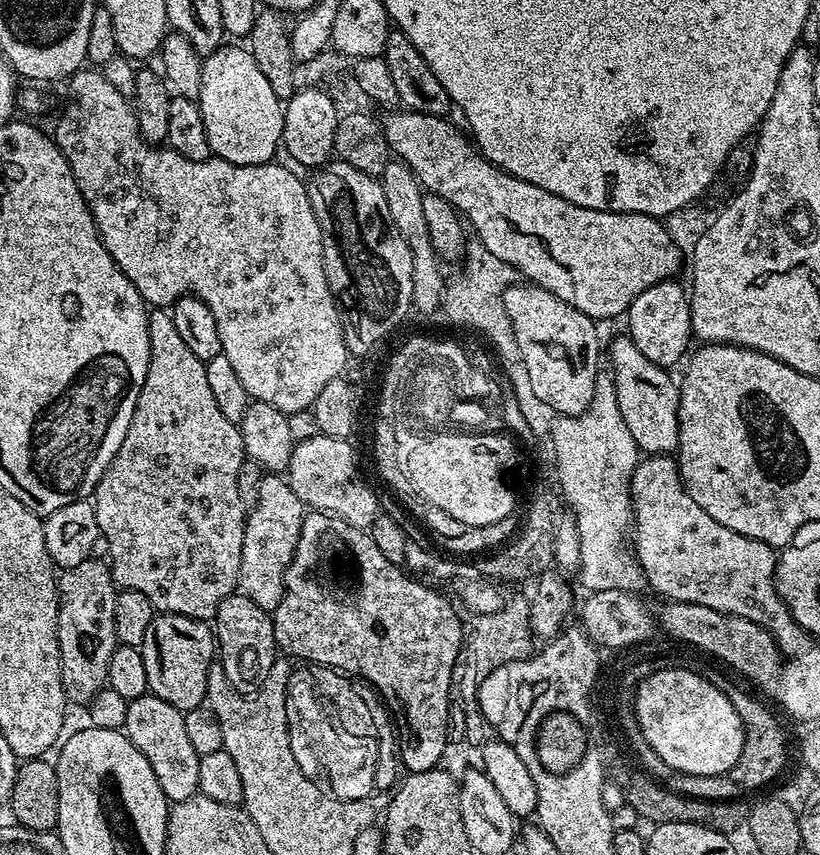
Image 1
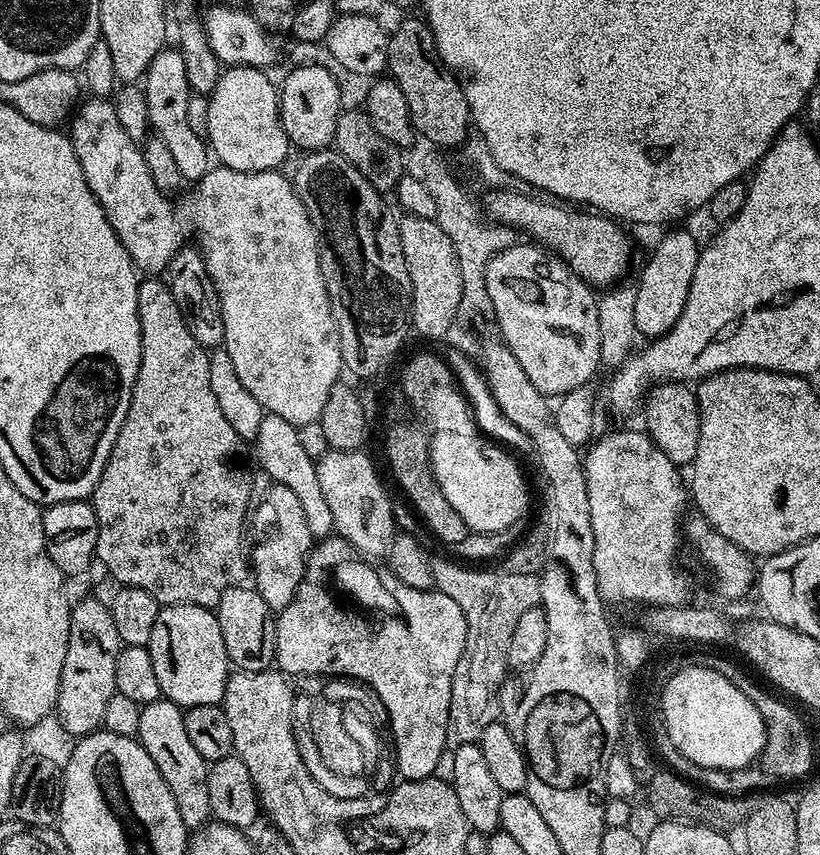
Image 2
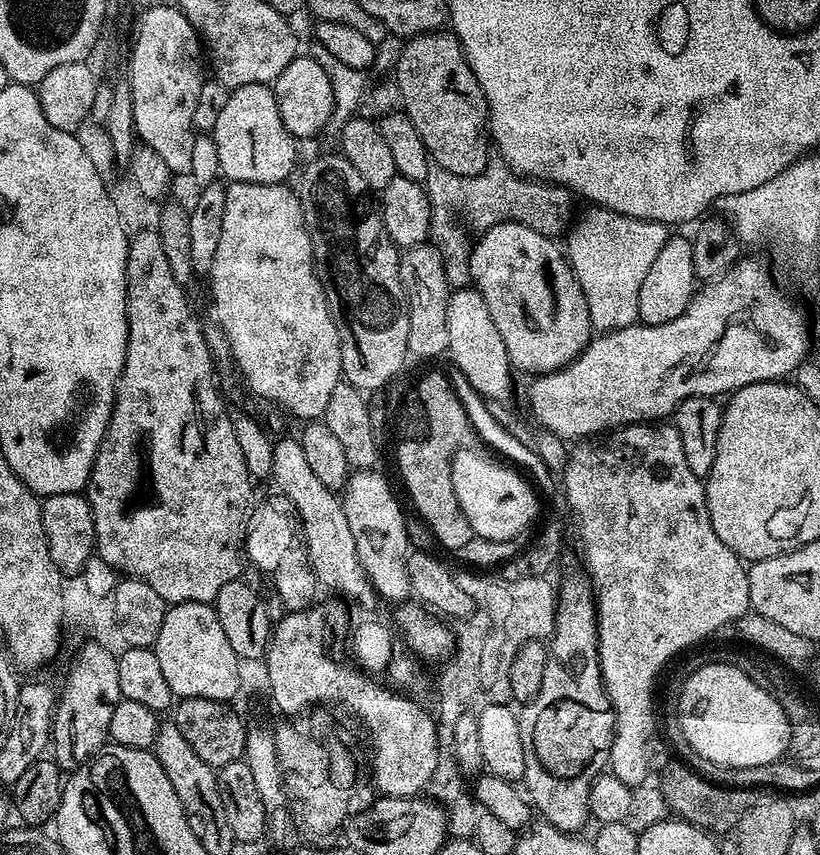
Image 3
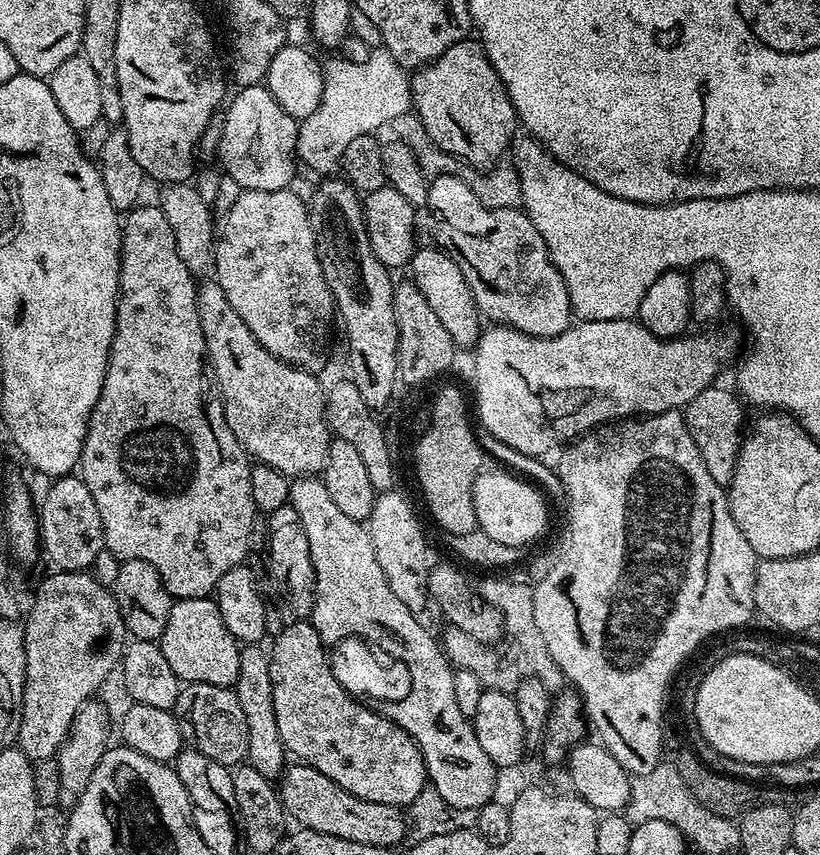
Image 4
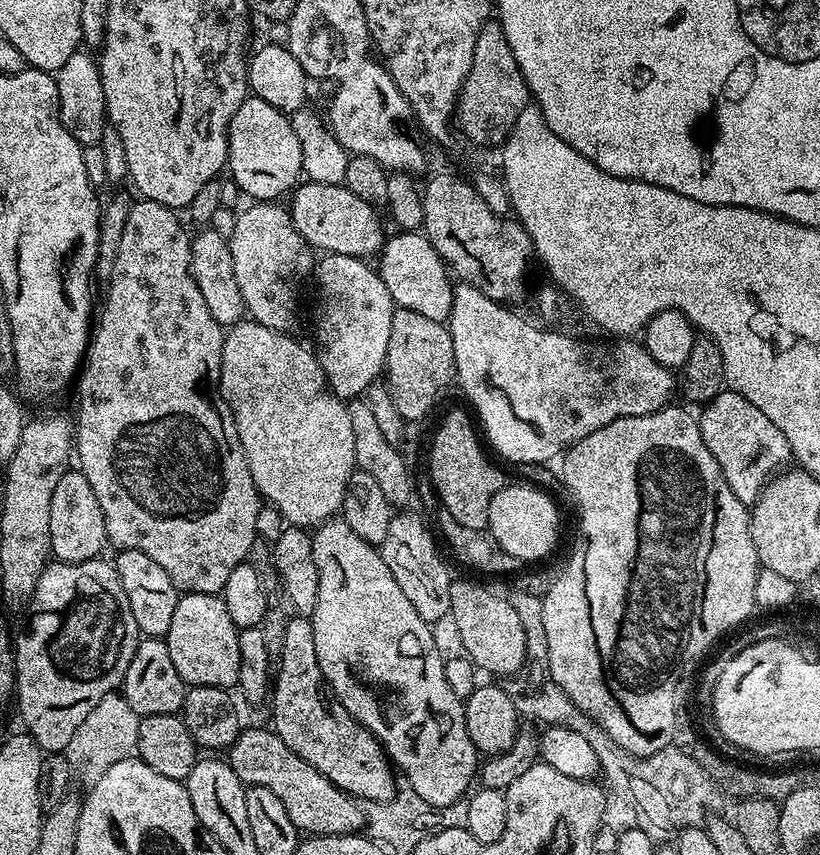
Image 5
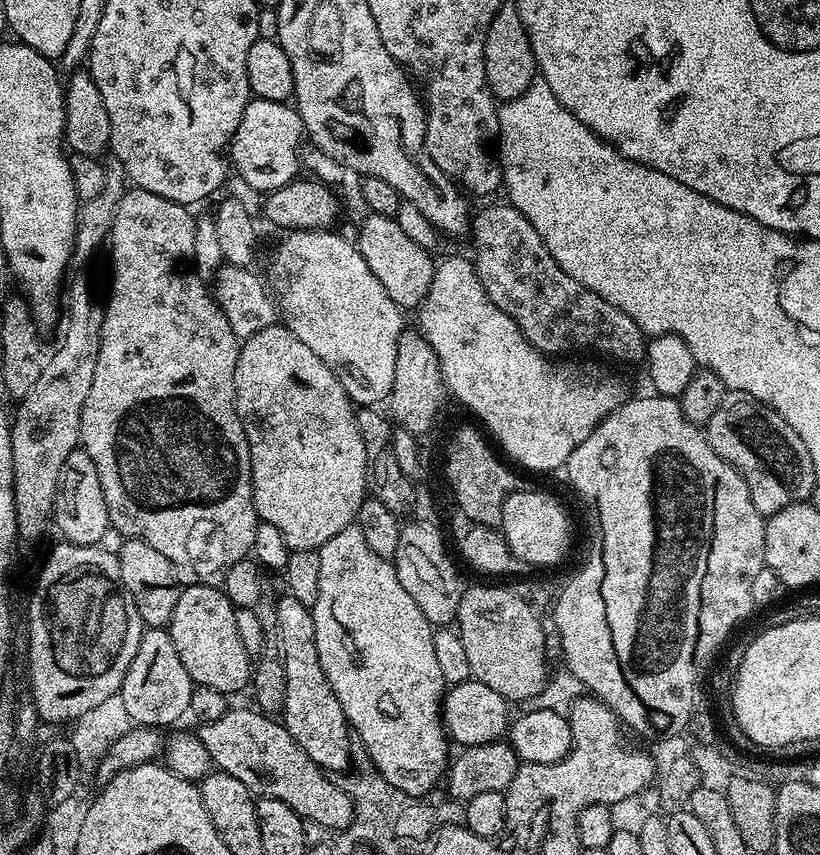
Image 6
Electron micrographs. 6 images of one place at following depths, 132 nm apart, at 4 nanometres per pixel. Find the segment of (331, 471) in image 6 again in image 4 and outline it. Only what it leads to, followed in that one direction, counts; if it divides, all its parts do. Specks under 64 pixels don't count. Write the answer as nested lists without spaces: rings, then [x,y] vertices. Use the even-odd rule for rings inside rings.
[[[204,278],[199,281],[196,305],[198,322],[202,322],[202,338],[206,338],[210,371],[220,393],[220,401],[224,403],[226,422],[230,430],[234,430],[234,438],[238,438],[253,461],[270,466],[289,478],[323,473],[328,460],[328,446],[334,436],[324,412],[326,392],[323,387],[320,389],[319,382],[312,377],[313,373],[307,368],[295,368],[263,348],[258,338],[250,334],[250,326],[238,318],[238,310],[226,302],[226,294],[222,294],[222,286],[215,279]]]

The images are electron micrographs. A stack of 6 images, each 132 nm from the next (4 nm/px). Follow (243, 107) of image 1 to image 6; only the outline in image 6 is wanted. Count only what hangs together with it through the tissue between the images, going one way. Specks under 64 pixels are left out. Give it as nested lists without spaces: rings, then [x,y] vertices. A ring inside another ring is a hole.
[[[249,99],[246,110],[238,122],[238,130],[232,135],[230,160],[234,172],[241,176],[260,194],[267,194],[297,179],[302,168],[302,143],[304,124],[291,103],[283,100]]]

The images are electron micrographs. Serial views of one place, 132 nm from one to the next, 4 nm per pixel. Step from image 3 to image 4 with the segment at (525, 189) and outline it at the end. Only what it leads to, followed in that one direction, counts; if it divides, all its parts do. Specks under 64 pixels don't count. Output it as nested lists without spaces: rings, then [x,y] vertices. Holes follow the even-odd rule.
[[[408,111],[396,117],[396,132],[404,136],[404,144],[414,150],[414,158],[418,158],[418,166],[422,166],[424,175],[429,178],[437,176],[457,176],[466,182],[474,194],[478,194],[478,202],[487,208],[520,208],[520,175],[516,173],[515,167],[497,166],[491,170],[481,170],[470,166],[466,161],[459,160],[456,156],[446,154],[434,142],[422,126],[422,122],[417,118],[415,111]]]

